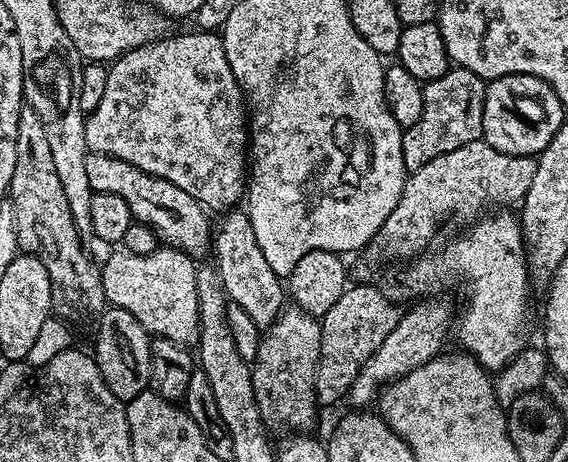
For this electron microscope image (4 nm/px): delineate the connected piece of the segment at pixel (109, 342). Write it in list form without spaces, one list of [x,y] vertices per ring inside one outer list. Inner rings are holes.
[[[114,306],[106,309],[100,315],[97,326],[97,343],[91,347],[91,353],[97,359],[97,367],[113,395],[119,401],[130,402],[139,392],[149,389],[149,377],[151,376],[151,336],[123,308]]]

